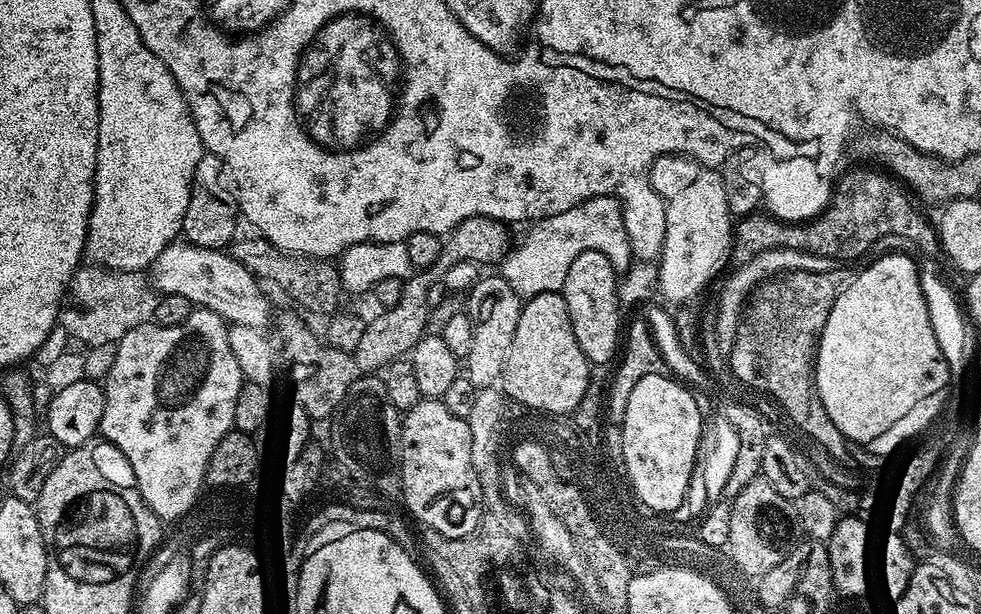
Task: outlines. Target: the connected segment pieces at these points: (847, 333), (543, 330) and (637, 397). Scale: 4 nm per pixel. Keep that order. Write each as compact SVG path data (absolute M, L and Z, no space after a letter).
M889 254L873 259L873 261L873 264L865 272L857 271L855 273L854 279L834 302L834 306L826 318L826 326L820 335L820 343L816 345L814 361L814 391L818 397L819 407L825 407L832 414L832 419L836 420L837 424L840 424L840 428L844 429L844 432L848 432L849 436L860 440L872 440L872 436L876 436L876 432L884 431L888 424L892 424L901 413L906 413L916 400L920 400L920 397L928 396L928 393L936 391L936 388L941 385L948 388L950 384L948 364L944 361L942 352L938 348L938 341L934 338L934 331L931 330L926 298L923 297L922 286L919 284L917 261L908 254Z
M547 292L527 297L520 310L518 330L514 330L514 342L510 342L510 354L506 354L502 391L509 401L517 405L528 400L527 404L536 404L540 408L572 408L572 404L576 404L576 396L587 397L590 392L590 387L584 383L584 363L587 361L582 354L582 346L578 346L578 338L574 338L563 295Z
M648 374L640 378L631 391L620 423L624 428L624 456L628 456L628 472L632 472L632 480L636 480L636 492L640 492L640 497L649 501L651 512L656 508L672 508L672 505L676 505L698 464L702 411L687 390L679 379L672 376Z

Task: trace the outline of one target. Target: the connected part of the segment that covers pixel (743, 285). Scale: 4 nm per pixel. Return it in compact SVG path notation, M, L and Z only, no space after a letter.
M789 248L762 250L762 254L754 254L754 258L736 264L733 272L727 273L728 281L721 286L720 301L716 304L716 348L720 351L720 356L726 358L730 354L738 330L740 313L744 311L748 297L752 295L760 281L768 279L769 276L780 276L784 272L805 271L806 274L826 274L826 270L830 270L833 266L834 262L828 256Z

